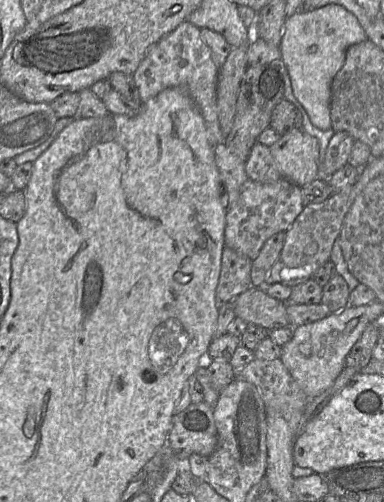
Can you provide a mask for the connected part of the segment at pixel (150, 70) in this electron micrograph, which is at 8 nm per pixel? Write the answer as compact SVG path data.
M187 20L155 43L132 75L141 103L167 88L185 89L203 116L209 142L216 146L223 143L217 108L218 72L219 69L212 58L212 51L202 39L200 29Z

